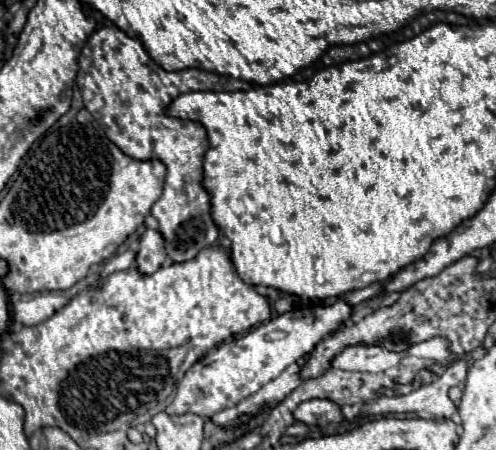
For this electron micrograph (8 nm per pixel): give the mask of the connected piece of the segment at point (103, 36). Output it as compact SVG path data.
M116 25L100 27L90 35L86 45L78 57L78 75L76 85L84 99L84 107L92 113L92 117L102 125L108 139L120 147L132 159L150 161L158 159L166 165L166 181L162 197L152 205L152 217L158 221L158 231L164 237L164 251L172 263L184 263L194 259L202 249L210 247L218 239L218 227L210 217L210 195L202 187L202 159L208 149L208 135L200 123L180 121L166 115L166 107L182 93L190 91L222 91L222 77L216 73L208 73L202 69L182 69L168 73L160 65L152 61L148 51L138 39L128 37Z

